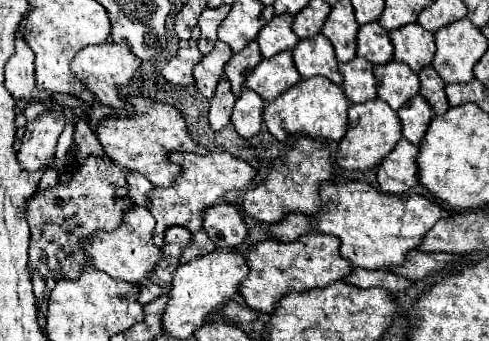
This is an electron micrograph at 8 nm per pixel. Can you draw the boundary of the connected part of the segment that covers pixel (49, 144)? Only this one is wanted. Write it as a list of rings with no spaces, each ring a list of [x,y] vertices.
[[[40,113],[32,123],[26,123],[18,163],[24,171],[46,171],[54,163],[56,141],[64,129],[64,113]]]

